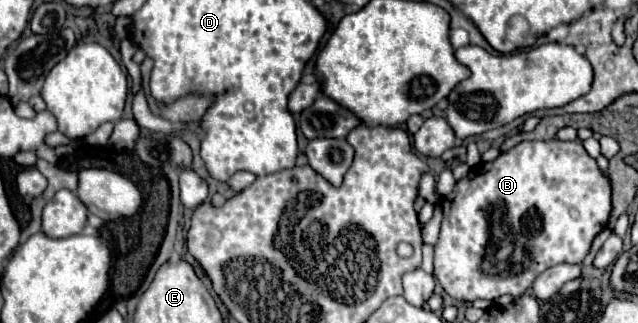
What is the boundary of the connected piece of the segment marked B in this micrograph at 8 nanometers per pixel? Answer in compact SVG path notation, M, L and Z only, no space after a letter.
M553 138L553 140L547 140L547 142L521 142L521 144L513 146L507 152L501 152L493 162L481 162L479 166L471 168L471 172L463 180L459 180L455 184L453 192L441 198L441 208L443 208L443 222L441 222L439 240L435 244L435 278L439 280L443 290L449 296L453 296L453 298L457 298L461 302L465 302L465 300L473 302L477 298L495 300L495 298L505 296L505 294L509 294L513 298L519 298L531 288L533 280L543 270L547 270L547 268L551 268L555 264L561 264L561 262L581 264L585 260L585 256L591 250L593 238L607 226L607 220L609 220L609 214L611 214L611 182L601 172L601 168L597 166L595 158L591 158L587 154L587 150L583 148L583 144L579 140L563 142L559 138Z

